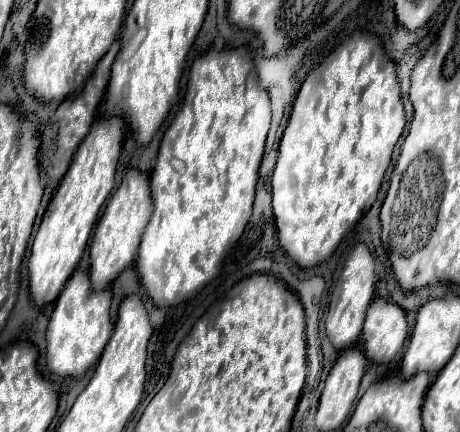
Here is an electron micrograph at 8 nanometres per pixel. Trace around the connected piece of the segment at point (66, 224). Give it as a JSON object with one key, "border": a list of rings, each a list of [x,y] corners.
{"border":[[[105,118],[99,124],[93,124],[69,166],[69,174],[65,174],[61,186],[51,198],[43,222],[33,240],[31,256],[27,264],[31,300],[37,306],[55,302],[65,282],[77,268],[85,252],[87,240],[93,232],[93,226],[97,222],[99,210],[115,186],[115,170],[117,170],[123,138],[125,138],[125,130],[121,118]]]}

